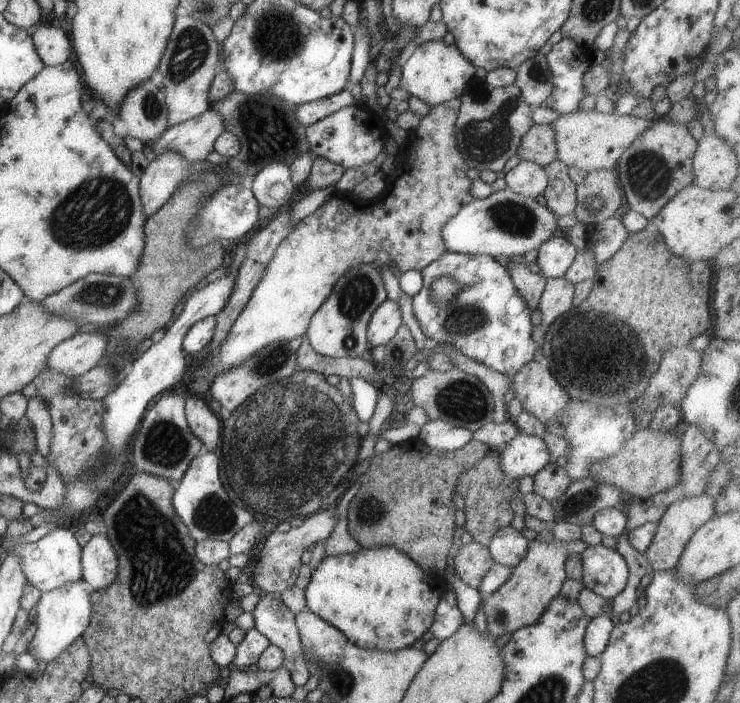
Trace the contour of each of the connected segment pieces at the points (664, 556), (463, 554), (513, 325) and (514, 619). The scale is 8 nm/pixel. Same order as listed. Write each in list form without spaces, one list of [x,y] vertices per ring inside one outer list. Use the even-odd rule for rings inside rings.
[[[706,492],[701,496],[694,496],[693,498],[687,498],[687,500],[677,500],[673,504],[667,506],[665,514],[657,521],[657,529],[649,544],[649,548],[645,550],[644,556],[649,570],[646,574],[654,573],[655,571],[666,571],[675,568],[677,566],[677,560],[681,556],[681,552],[685,548],[689,538],[695,534],[695,530],[699,526],[703,526],[714,513],[714,494],[713,492]]]
[[[475,541],[461,545],[457,556],[453,558],[453,570],[467,586],[477,589],[483,575],[493,564],[488,547],[481,546]]]
[[[445,251],[420,270],[422,284],[411,298],[412,313],[420,329],[433,344],[450,344],[463,356],[500,372],[509,379],[525,364],[533,360],[537,350],[531,338],[530,310],[513,286],[507,268],[489,255],[471,256]],[[439,276],[451,276],[459,292],[449,304],[437,306],[429,298],[429,286]]]
[[[553,538],[551,542],[540,542],[537,539],[529,540],[527,543],[527,552],[525,556],[521,558],[521,562],[511,569],[509,578],[497,588],[493,594],[489,596],[483,596],[481,600],[481,610],[485,616],[486,629],[494,639],[505,634],[511,634],[515,629],[521,628],[525,625],[533,624],[537,622],[541,613],[547,608],[547,604],[557,596],[563,581],[567,578],[564,572],[565,560],[571,556],[571,554],[580,554],[582,550],[585,550],[587,545],[581,541],[575,542],[561,542]]]

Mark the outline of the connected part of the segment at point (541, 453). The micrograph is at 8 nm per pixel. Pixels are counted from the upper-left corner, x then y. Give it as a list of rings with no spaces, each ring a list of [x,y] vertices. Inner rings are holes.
[[[519,431],[500,452],[499,468],[511,478],[532,477],[548,463],[549,453],[540,437]]]

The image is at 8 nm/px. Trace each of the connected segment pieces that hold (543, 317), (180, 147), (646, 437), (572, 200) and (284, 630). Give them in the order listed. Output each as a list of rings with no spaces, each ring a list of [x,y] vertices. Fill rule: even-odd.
[[[563,277],[545,280],[543,292],[541,292],[538,302],[539,320],[543,332],[559,314],[567,314],[572,307],[573,292],[574,285]]]
[[[207,108],[203,114],[197,114],[197,116],[189,118],[189,120],[185,120],[185,122],[167,128],[153,144],[147,143],[144,145],[142,153],[148,161],[155,160],[163,152],[177,152],[187,162],[199,162],[213,150],[215,138],[223,131],[223,118],[217,112],[213,112],[211,108]]]
[[[645,427],[635,431],[615,454],[594,463],[590,474],[599,482],[619,488],[626,499],[635,497],[644,501],[653,494],[666,492],[679,482],[679,444],[679,431],[653,432]]]
[[[557,158],[543,167],[547,175],[547,186],[542,192],[545,207],[556,218],[571,214],[576,205],[575,185],[569,179],[567,169]]]
[[[258,592],[258,600],[253,610],[253,628],[267,638],[271,645],[282,652],[282,665],[295,685],[303,686],[309,678],[309,670],[303,660],[303,650],[294,621],[294,614],[273,594]]]

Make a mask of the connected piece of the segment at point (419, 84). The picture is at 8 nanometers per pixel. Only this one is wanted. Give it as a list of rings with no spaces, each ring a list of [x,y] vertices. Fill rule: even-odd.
[[[442,40],[419,44],[400,68],[399,86],[405,89],[409,97],[413,96],[430,107],[459,97],[463,91],[474,86],[475,68],[463,58],[454,44],[447,45]]]

